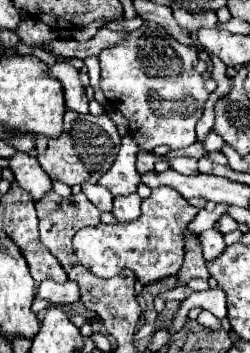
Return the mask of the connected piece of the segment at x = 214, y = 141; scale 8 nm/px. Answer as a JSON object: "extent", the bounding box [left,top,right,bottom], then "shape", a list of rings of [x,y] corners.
{"extent":[202,130,224,152],"shape":[[[212,130],[212,132],[204,138],[202,144],[204,144],[204,148],[206,148],[208,152],[214,152],[214,150],[220,150],[220,148],[224,146],[224,140],[222,140],[222,138]]]}

